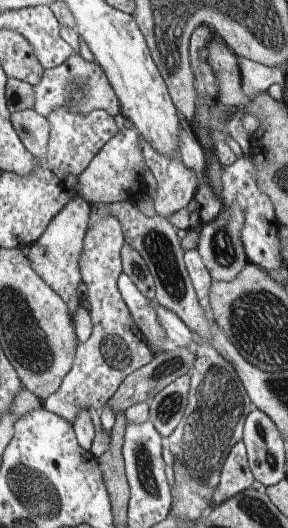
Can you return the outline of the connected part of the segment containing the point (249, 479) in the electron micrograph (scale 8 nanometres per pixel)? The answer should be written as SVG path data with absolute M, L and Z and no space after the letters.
M238 443L232 449L232 453L229 453L220 469L219 484L209 500L209 507L212 509L224 500L230 499L233 495L250 488L255 480L247 460L244 443Z

